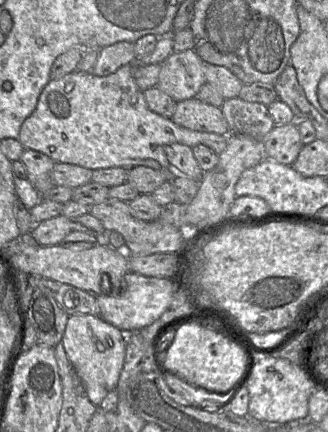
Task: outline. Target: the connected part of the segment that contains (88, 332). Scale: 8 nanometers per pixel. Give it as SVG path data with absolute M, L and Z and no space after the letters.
M72 315L68 318L61 342L69 361L76 370L85 388L89 400L98 407L105 396L117 387L125 359L127 335L105 321L101 316Z

